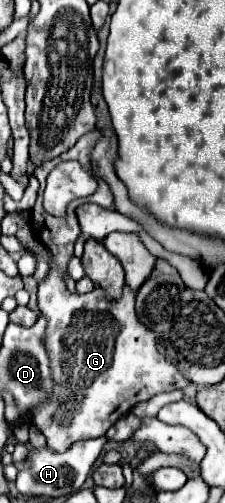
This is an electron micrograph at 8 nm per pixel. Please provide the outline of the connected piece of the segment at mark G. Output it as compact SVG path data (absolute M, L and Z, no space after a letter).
M90 131L82 135L70 151L34 169L34 175L40 181L40 191L32 209L32 233L42 241L46 237L48 243L44 245L52 255L50 271L38 285L38 307L48 319L48 335L44 337L44 343L48 343L52 373L56 375L56 399L52 399L48 407L40 407L40 411L32 415L32 423L36 423L36 427L46 435L48 445L54 451L66 451L72 443L82 439L102 437L122 415L126 415L136 405L138 393L140 401L148 401L158 393L184 389L190 385L180 369L172 365L164 355L160 355L156 347L156 333L138 319L134 309L136 293L128 285L124 287L120 299L110 299L106 293L72 295L66 289L64 275L68 261L74 257L74 243L81 233L76 208L84 203L98 203L106 209L114 209L114 197L108 185L98 179L100 187L94 195L72 201L68 205L68 217L56 219L46 215L42 207L44 179L56 167L56 163L68 159L78 159L86 169L92 169L90 153L100 137L100 131Z

